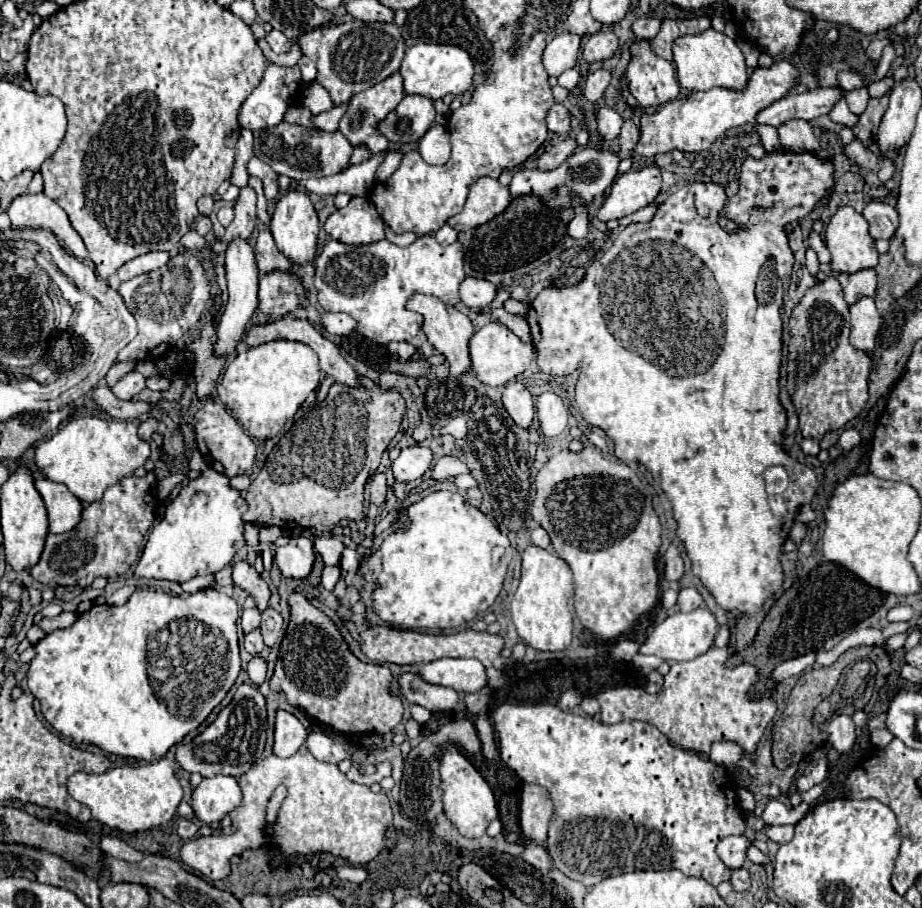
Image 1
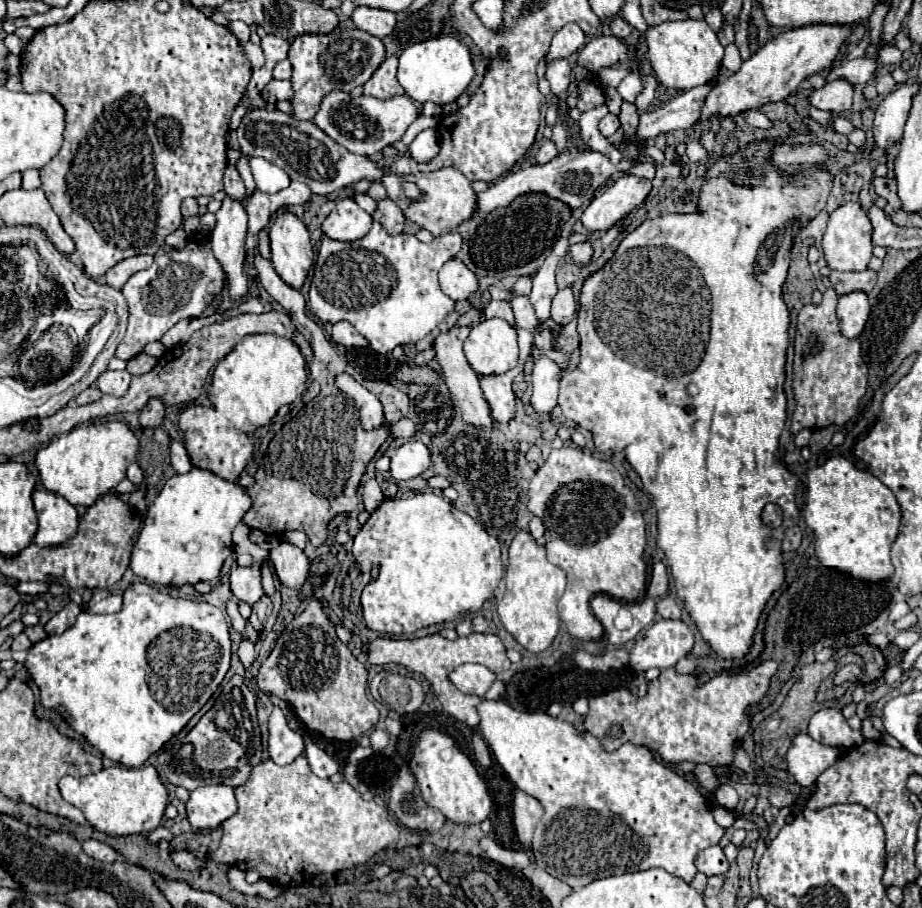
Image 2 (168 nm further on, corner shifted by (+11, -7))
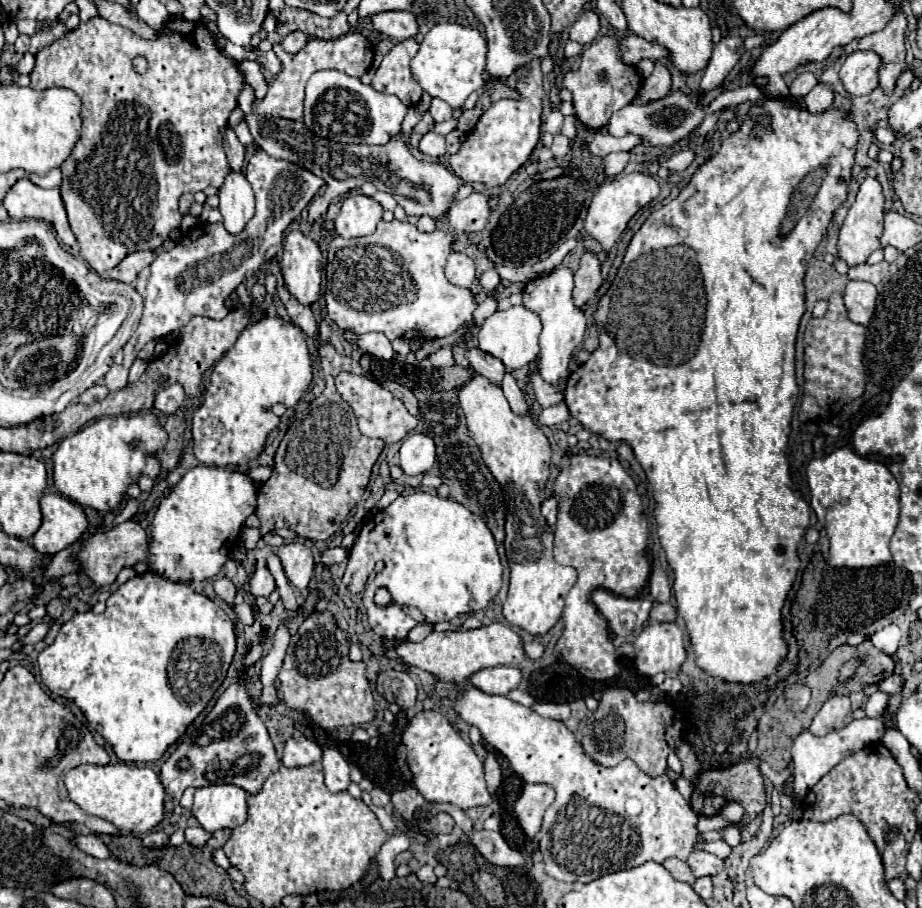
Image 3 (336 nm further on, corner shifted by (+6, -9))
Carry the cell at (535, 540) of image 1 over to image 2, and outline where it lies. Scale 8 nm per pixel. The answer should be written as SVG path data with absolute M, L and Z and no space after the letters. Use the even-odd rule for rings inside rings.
M533 516L533 518L531 518L531 522L529 522L529 530L531 530L533 538L535 538L539 544L543 544L543 542L545 542L545 538L543 538L545 526L543 526L543 520L541 520L539 516Z

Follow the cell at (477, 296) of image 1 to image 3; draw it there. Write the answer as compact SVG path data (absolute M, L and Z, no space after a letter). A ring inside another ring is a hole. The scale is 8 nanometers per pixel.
M452 252L448 256L448 264L446 264L446 278L452 284L470 290L474 280L476 280L476 266L474 266L474 262L466 254Z

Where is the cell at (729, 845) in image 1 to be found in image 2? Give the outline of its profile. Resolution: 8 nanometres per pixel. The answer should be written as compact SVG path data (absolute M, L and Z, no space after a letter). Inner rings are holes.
M709 846L707 850L701 850L695 858L695 866L705 876L725 874L729 870L729 862L727 862L721 846Z

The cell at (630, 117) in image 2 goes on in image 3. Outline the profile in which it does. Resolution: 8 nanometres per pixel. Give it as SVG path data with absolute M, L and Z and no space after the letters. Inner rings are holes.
M656 64L654 72L644 80L638 96L632 100L632 104L646 104L652 100L660 100L670 92L670 72L664 64Z

